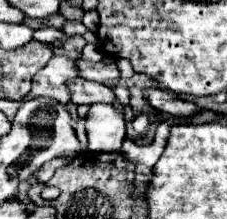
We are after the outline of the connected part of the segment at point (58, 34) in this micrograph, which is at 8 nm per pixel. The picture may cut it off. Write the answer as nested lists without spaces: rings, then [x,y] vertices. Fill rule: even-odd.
[[[41,27],[34,31],[33,38],[37,41],[43,41],[43,43],[53,43],[60,39],[61,41],[67,39],[67,35],[55,27]]]

